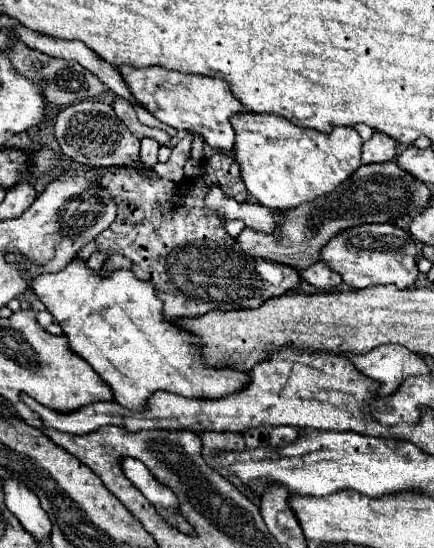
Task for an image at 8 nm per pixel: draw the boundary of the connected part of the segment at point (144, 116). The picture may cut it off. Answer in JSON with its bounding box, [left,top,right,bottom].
[135,107,177,137]

